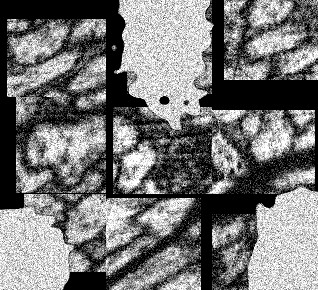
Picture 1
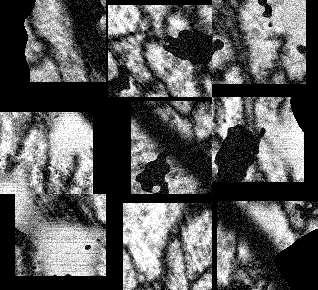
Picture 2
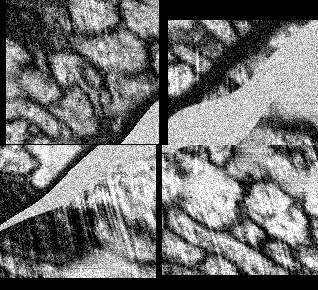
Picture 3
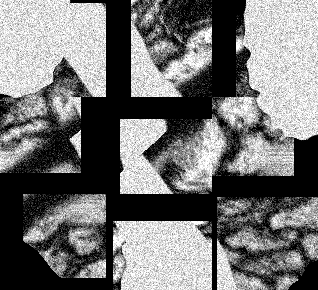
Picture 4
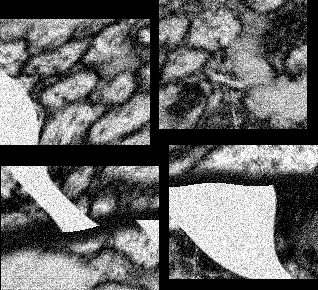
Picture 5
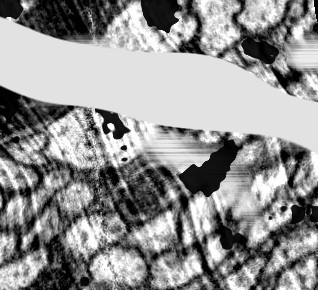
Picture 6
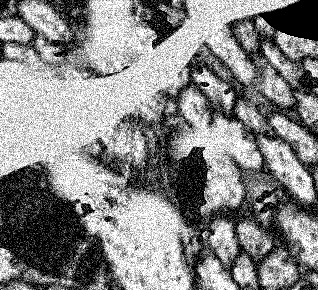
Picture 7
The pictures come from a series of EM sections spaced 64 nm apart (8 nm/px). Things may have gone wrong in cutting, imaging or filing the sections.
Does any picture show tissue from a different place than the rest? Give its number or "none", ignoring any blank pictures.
none

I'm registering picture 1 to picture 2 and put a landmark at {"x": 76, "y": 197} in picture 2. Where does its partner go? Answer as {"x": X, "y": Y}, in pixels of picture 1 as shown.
{"x": 243, "y": 230}

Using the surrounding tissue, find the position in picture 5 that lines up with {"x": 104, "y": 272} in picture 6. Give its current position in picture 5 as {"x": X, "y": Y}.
{"x": 220, "y": 37}

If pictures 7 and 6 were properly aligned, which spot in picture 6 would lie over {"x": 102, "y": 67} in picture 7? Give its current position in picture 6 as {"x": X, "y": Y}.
{"x": 89, "y": 219}

